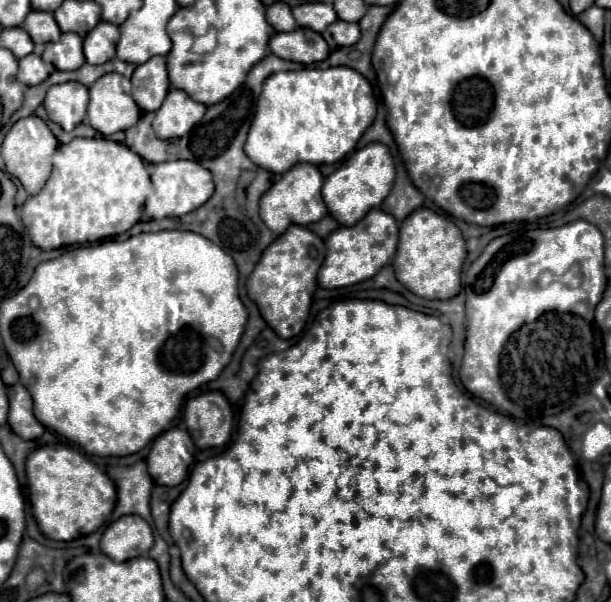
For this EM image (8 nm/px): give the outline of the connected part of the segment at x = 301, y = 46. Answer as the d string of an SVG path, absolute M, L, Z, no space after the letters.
M297 27L295 31L275 33L271 37L269 49L279 55L281 59L297 61L297 63L319 63L329 56L329 45L317 31L307 31Z

